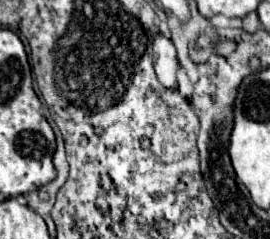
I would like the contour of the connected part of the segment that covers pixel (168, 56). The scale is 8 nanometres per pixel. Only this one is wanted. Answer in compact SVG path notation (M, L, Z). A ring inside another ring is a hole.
M158 34L154 40L154 68L156 68L156 76L158 76L160 84L166 90L178 90L176 72L178 72L180 64L176 58L176 48L162 34Z

